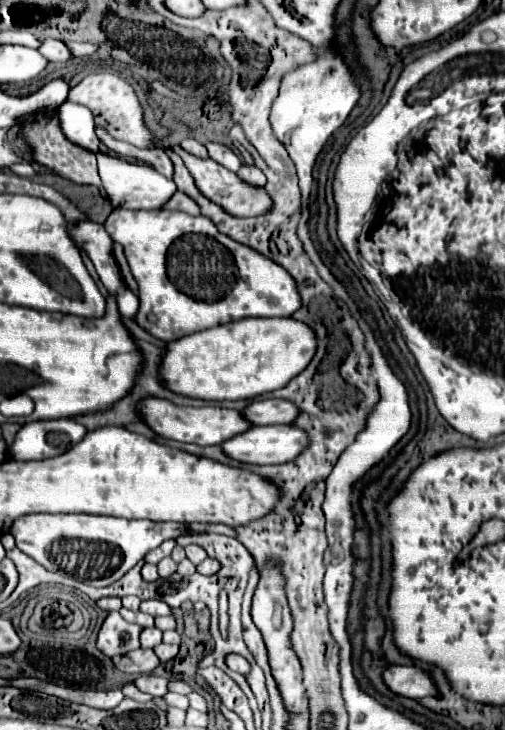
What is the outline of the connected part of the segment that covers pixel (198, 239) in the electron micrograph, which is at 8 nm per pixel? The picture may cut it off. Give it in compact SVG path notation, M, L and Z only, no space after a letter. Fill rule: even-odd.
M114 208L104 228L114 242L122 244L140 286L140 310L134 320L158 340L178 340L198 330L252 316L292 316L300 306L294 278L282 266L226 238L204 216ZM176 282L192 282L192 294L180 290Z

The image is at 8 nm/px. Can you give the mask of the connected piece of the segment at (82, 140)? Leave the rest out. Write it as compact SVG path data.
M64 102L58 108L58 116L60 116L60 126L62 132L66 134L66 138L72 138L74 144L98 152L100 148L100 140L94 132L94 118L92 112L86 106L74 104L74 102Z

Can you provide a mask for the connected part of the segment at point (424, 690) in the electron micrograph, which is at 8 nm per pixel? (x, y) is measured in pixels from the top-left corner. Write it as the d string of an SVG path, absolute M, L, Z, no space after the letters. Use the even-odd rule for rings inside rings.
M388 666L382 672L384 684L398 696L420 700L436 694L432 678L414 666Z

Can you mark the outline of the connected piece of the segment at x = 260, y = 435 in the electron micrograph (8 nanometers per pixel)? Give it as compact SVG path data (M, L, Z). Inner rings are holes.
M252 426L220 444L222 452L244 464L284 464L296 458L308 438L296 426Z

